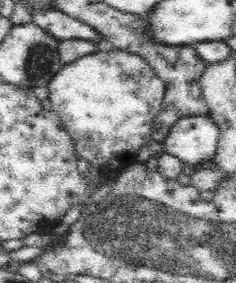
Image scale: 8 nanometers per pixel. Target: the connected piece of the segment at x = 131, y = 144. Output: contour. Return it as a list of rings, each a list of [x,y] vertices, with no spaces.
[[[113,49],[108,52],[96,51],[78,58],[74,62],[63,65],[63,67],[50,79],[47,84],[49,92],[49,100],[51,102],[51,110],[54,111],[68,129],[68,134],[72,139],[74,150],[78,158],[87,160],[90,165],[99,166],[100,174],[116,173],[116,176],[132,162],[136,162],[135,158],[138,154],[139,148],[142,148],[150,139],[152,134],[153,120],[155,119],[158,111],[163,107],[163,98],[165,94],[164,82],[160,80],[160,77],[152,71],[152,67],[144,60],[140,55],[131,53],[125,50]]]

